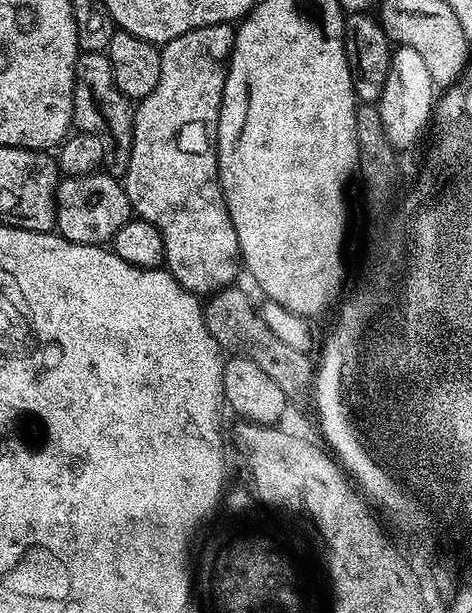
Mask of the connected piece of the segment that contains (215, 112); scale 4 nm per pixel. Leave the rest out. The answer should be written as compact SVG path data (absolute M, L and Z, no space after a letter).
M218 23L217 25L205 25L197 29L189 29L189 33L181 33L181 37L169 40L162 44L159 56L161 57L161 81L157 81L157 89L149 93L149 97L138 100L135 107L135 124L133 125L133 137L131 138L131 156L127 166L127 174L122 176L121 182L127 190L127 196L131 202L132 212L138 218L152 223L161 233L165 241L165 267L172 277L181 284L186 291L196 293L214 292L228 285L234 284L235 270L240 270L241 256L239 254L239 242L237 241L237 229L233 229L233 221L227 212L227 206L223 200L223 190L219 184L219 114L221 113L221 101L223 90L227 80L227 62L231 57L231 50L235 44L236 28L230 23Z

